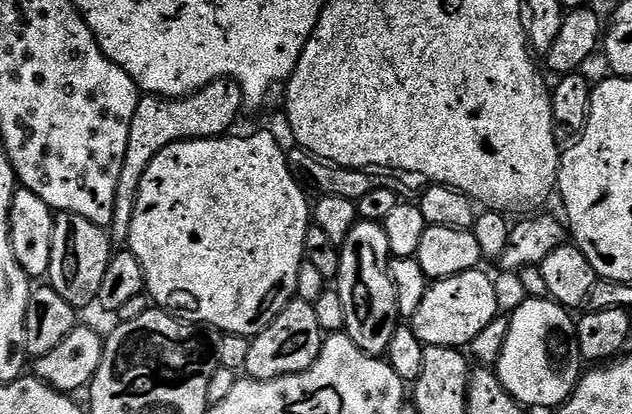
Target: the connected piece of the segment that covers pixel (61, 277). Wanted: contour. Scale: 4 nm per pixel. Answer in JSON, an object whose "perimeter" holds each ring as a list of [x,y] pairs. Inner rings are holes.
{"perimeter":[[[60,213],[56,215],[56,228],[52,238],[50,269],[47,278],[59,295],[66,297],[70,306],[83,309],[97,302],[96,294],[102,289],[102,276],[112,259],[114,247],[105,228],[94,225],[81,215]],[[105,235],[105,236],[104,236]],[[109,243],[109,244],[108,244]]]}

